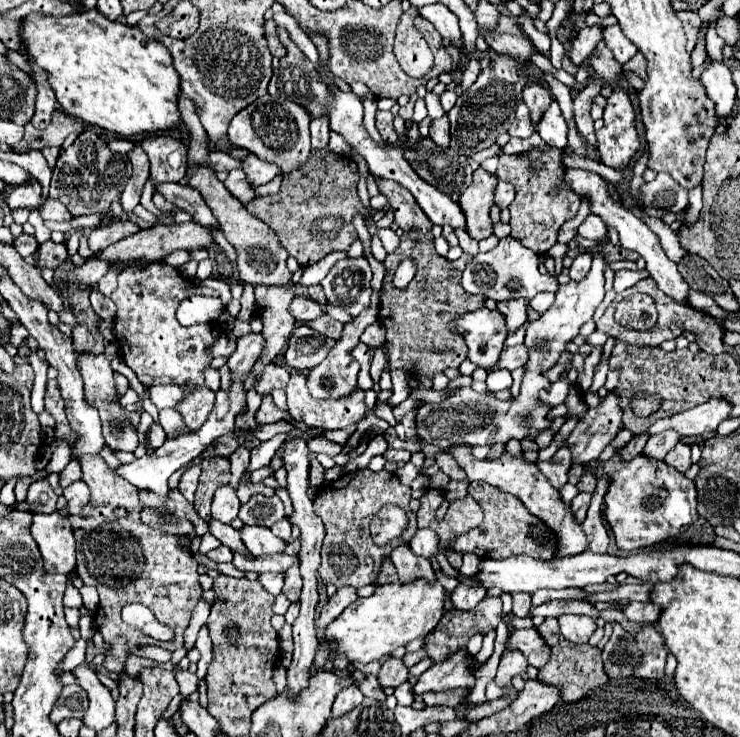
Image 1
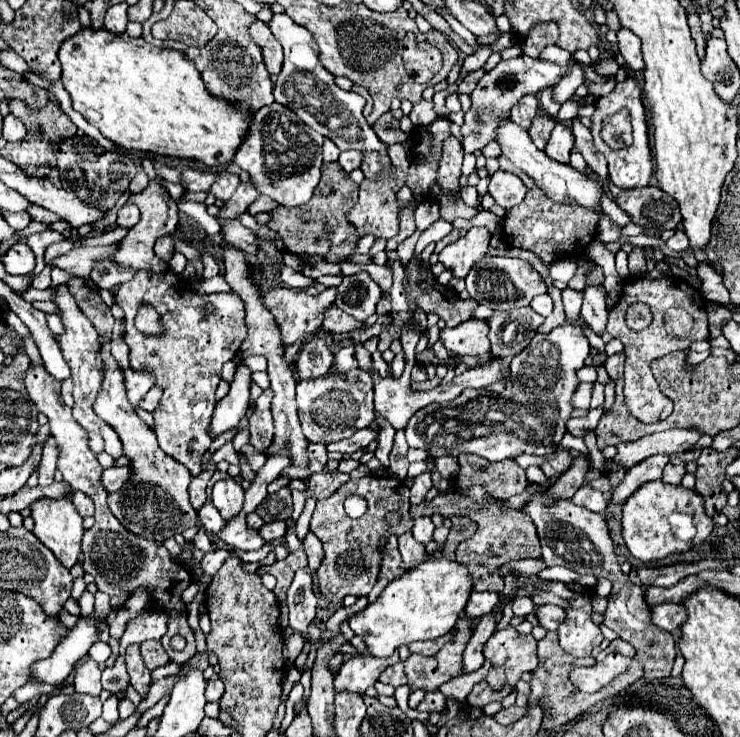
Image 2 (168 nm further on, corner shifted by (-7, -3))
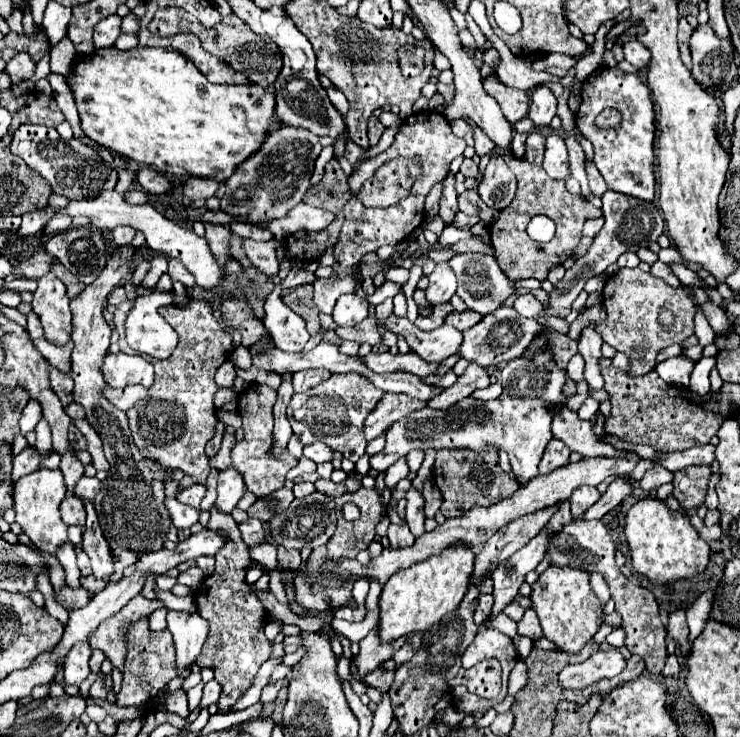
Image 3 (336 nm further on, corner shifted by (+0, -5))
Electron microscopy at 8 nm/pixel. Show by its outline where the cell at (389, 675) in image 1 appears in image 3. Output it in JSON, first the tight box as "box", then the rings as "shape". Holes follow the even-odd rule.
{"box":[365,667,395,693],"shape":[[[379,667],[377,671],[373,671],[373,675],[369,675],[365,679],[365,683],[375,687],[375,689],[379,689],[381,693],[385,693],[385,691],[389,691],[389,687],[393,683],[393,677],[395,677],[395,671],[387,671],[387,669]]]}

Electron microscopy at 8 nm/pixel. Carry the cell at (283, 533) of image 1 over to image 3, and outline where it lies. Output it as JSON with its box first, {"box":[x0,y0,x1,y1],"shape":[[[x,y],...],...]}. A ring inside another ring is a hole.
{"box":[239,519,265,547],"shape":[[[247,519],[243,523],[239,523],[239,531],[241,531],[241,537],[243,541],[253,547],[253,545],[259,545],[265,541],[265,533],[263,533],[263,523],[257,521],[257,519]]]}

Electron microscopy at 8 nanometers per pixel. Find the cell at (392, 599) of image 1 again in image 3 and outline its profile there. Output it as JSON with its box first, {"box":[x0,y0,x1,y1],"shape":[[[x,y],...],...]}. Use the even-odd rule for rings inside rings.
{"box":[379,543,473,643],"shape":[[[453,543],[445,547],[439,555],[431,555],[421,563],[413,563],[409,569],[397,571],[383,587],[379,599],[379,635],[385,643],[395,641],[403,635],[425,631],[437,623],[445,613],[451,613],[461,603],[469,577],[473,571],[473,549],[465,543]]]}

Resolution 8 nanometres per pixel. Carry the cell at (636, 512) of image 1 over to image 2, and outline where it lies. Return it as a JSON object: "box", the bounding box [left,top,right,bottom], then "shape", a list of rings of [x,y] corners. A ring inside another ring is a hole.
{"box":[622,481,714,563],"shape":[[[648,481],[640,485],[622,507],[622,537],[628,551],[642,563],[662,559],[676,551],[688,551],[708,539],[714,523],[704,513],[704,499],[682,485],[664,485],[664,481]]]}

